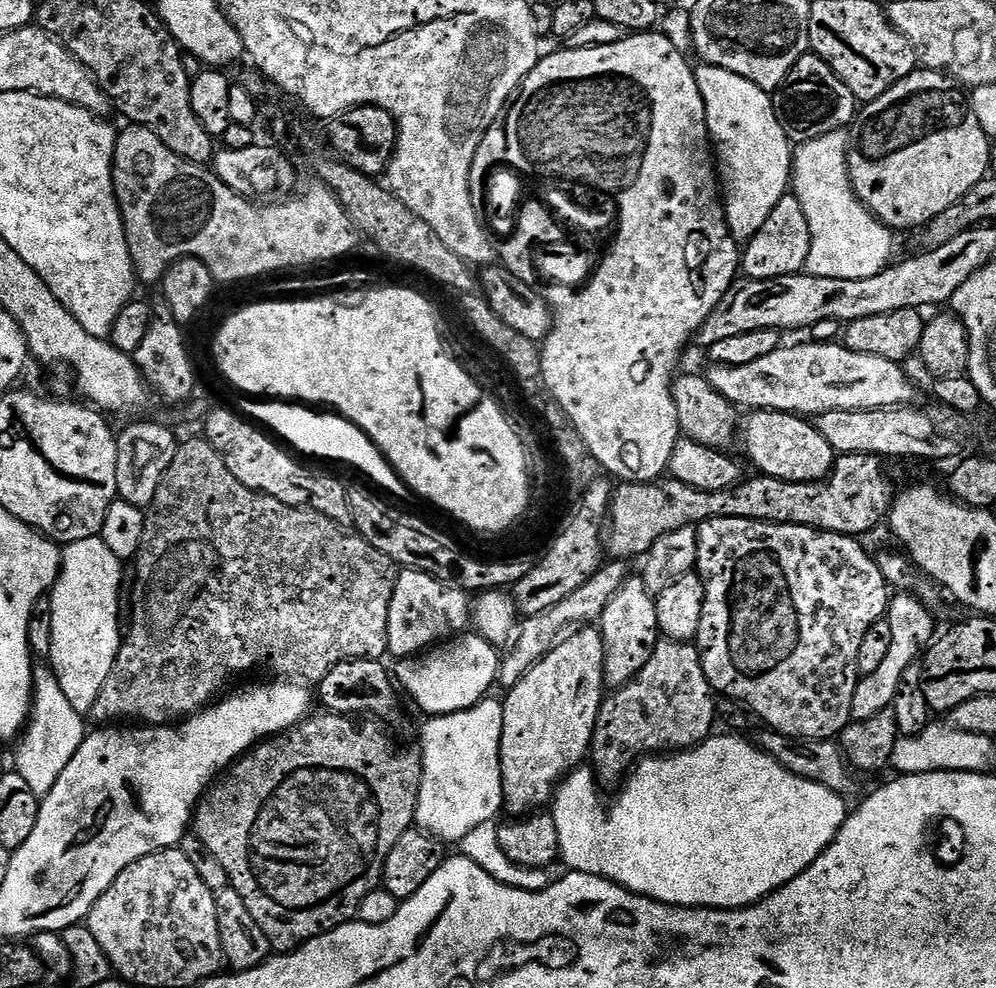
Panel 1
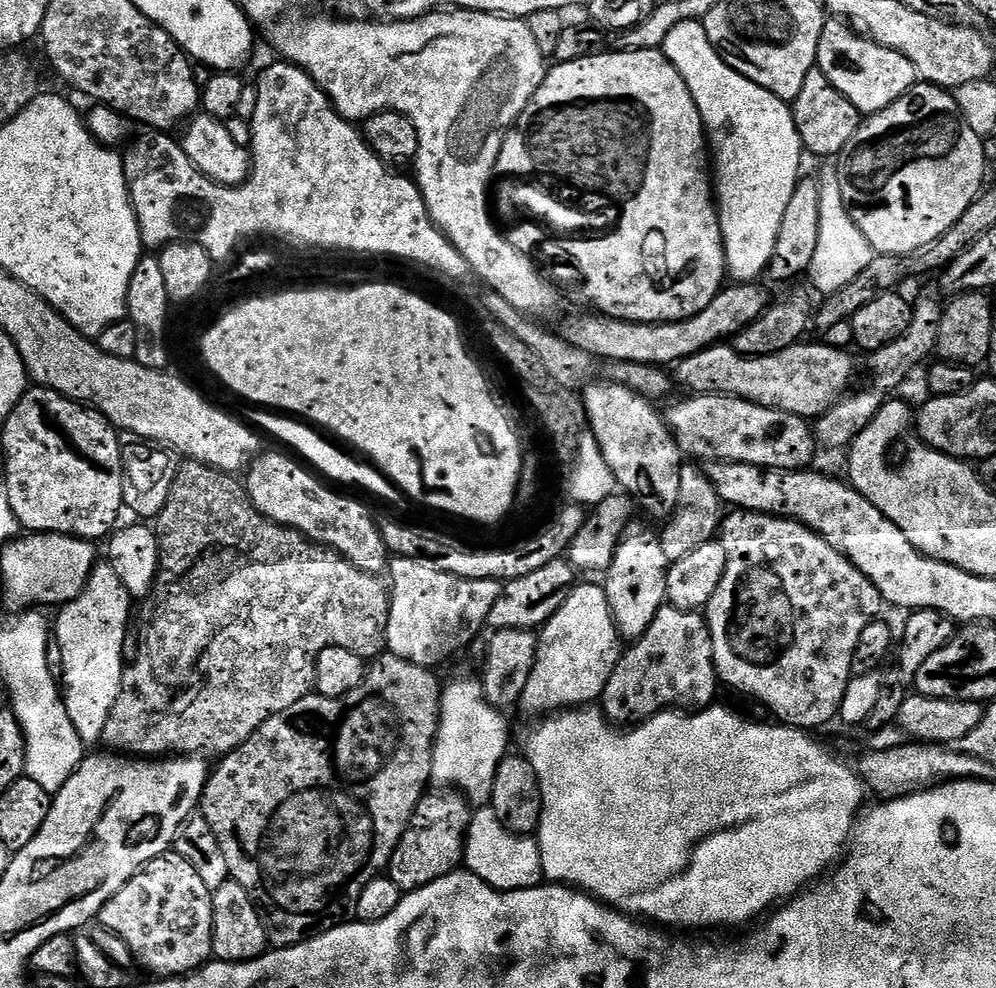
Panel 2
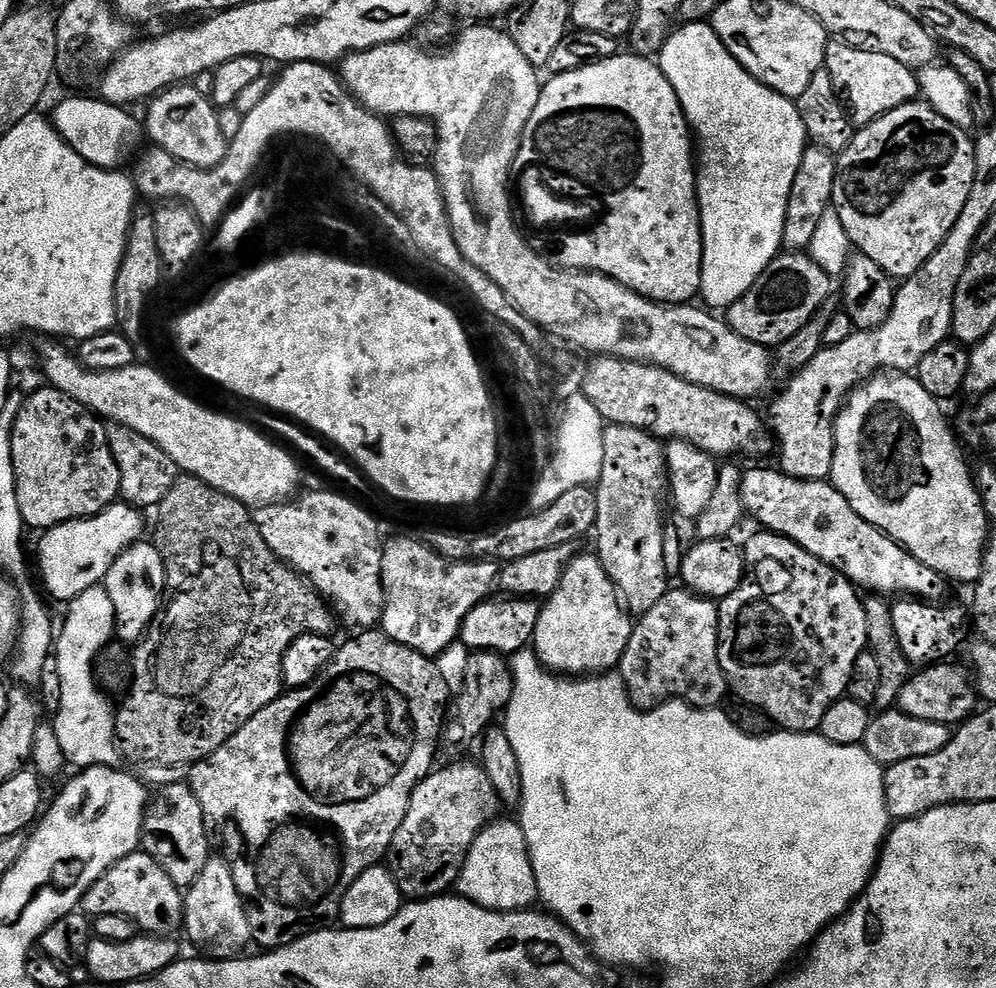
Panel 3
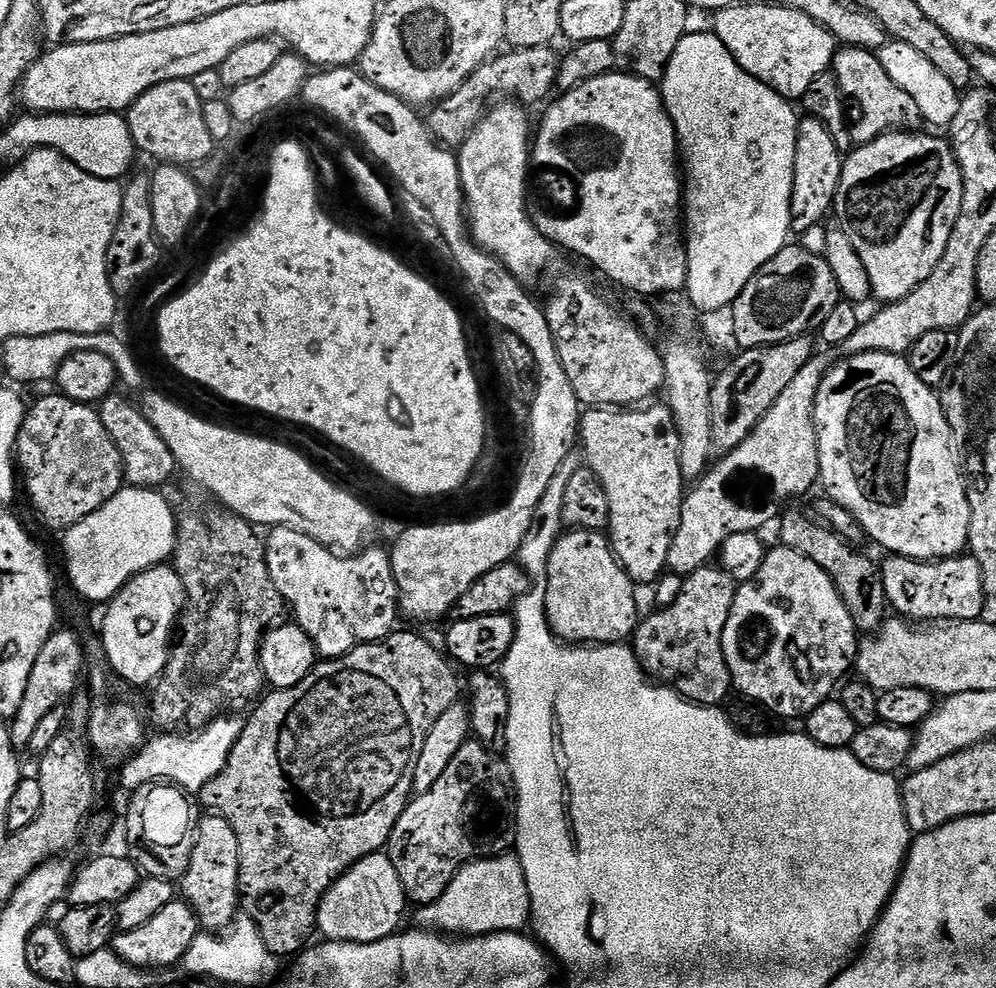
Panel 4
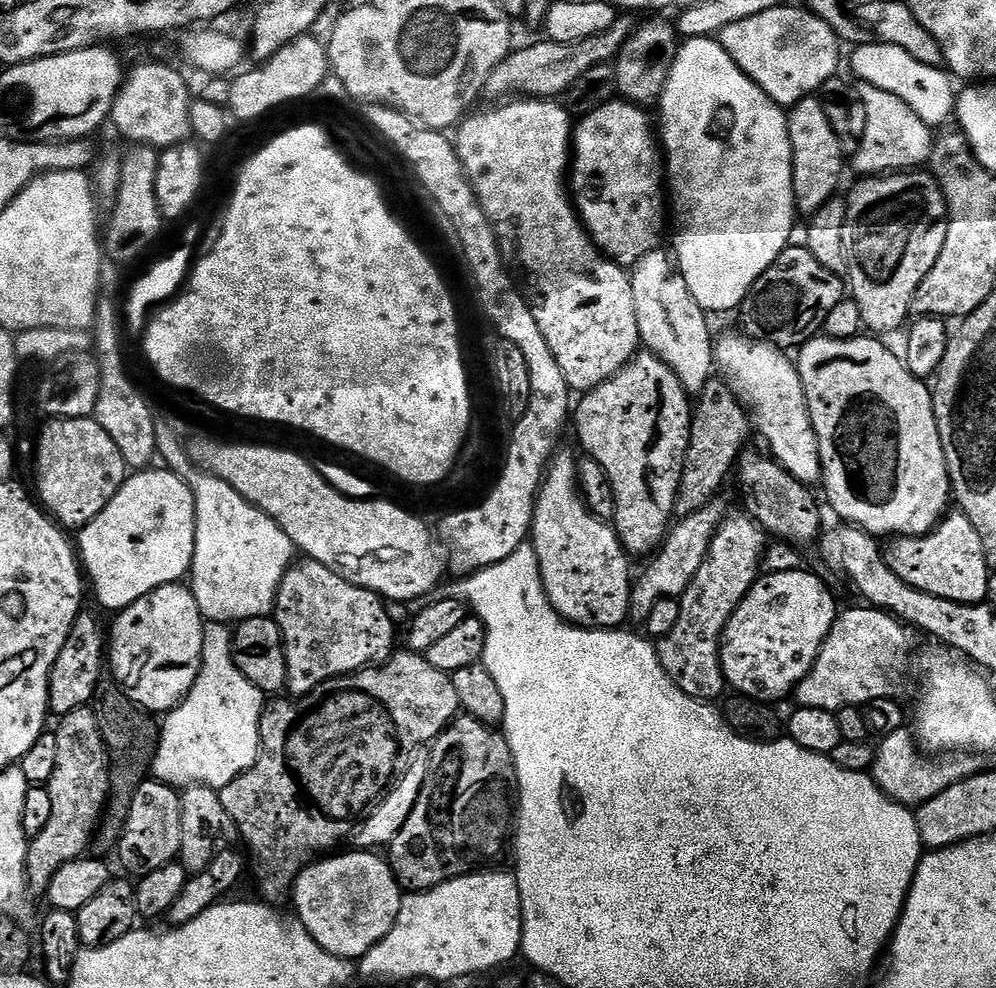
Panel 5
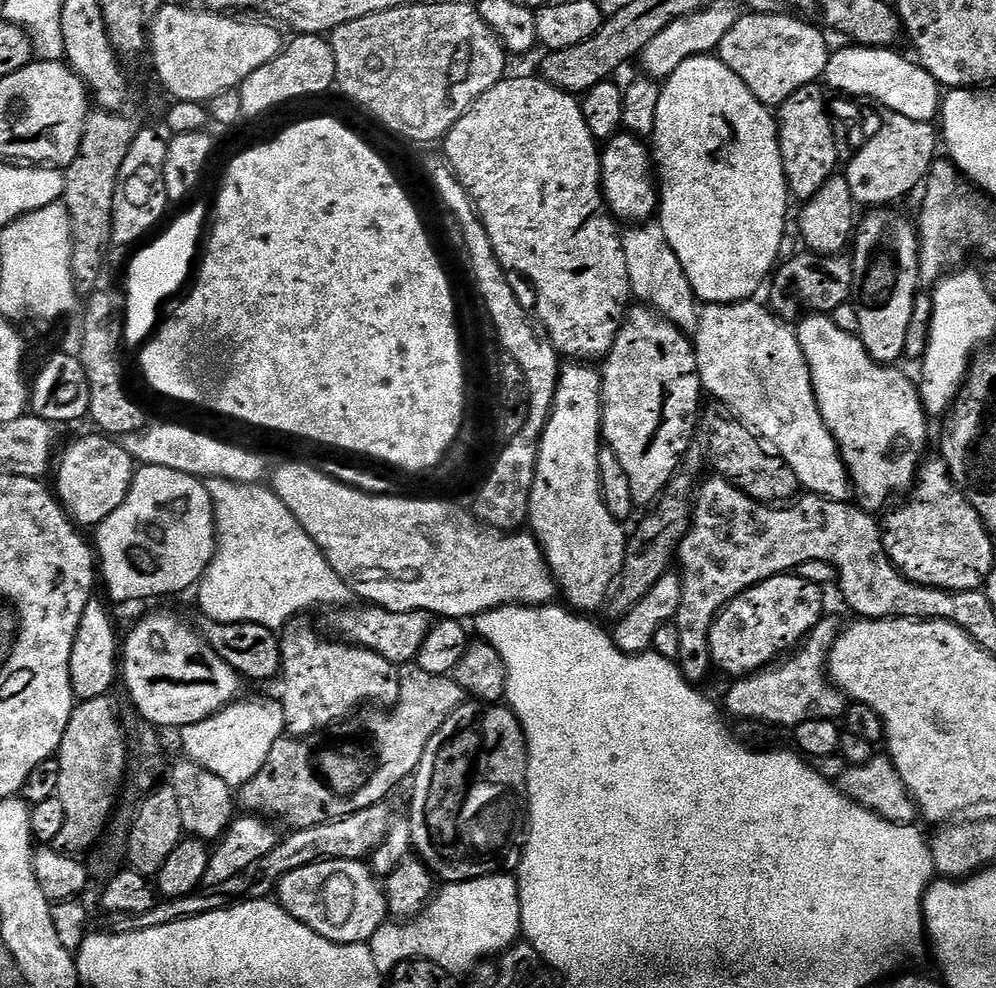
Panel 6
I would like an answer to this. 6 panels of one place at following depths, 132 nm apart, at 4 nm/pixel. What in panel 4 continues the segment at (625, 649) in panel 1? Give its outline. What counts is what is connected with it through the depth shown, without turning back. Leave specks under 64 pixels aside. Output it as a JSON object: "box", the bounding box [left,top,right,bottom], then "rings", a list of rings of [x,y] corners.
{"box":[578,402,686,586],"rings":[[[652,402],[647,406],[632,406],[627,410],[593,408],[585,411],[580,418],[580,434],[578,437],[582,448],[584,444],[584,452],[582,451],[582,456],[586,461],[587,467],[592,468],[594,474],[598,474],[598,478],[606,490],[606,498],[610,498],[610,518],[608,519],[606,535],[612,545],[612,552],[616,555],[618,563],[624,567],[624,573],[640,586],[643,586],[643,584],[648,584],[648,586],[655,585],[656,581],[664,575],[668,567],[670,542],[672,541],[672,535],[676,533],[678,526],[680,525],[680,515],[682,514],[682,506],[684,505],[684,497],[686,495],[686,481],[682,474],[682,470],[680,469],[680,439],[676,437],[676,427],[672,421],[672,412],[668,409],[667,403],[656,403],[657,402]]]}

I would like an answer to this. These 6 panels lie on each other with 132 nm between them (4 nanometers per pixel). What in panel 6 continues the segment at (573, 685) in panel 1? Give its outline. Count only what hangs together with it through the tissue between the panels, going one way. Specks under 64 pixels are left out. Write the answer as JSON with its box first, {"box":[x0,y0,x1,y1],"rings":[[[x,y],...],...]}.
{"box":[527,362,626,614],"rings":[[[568,362],[561,367],[560,377],[558,378],[558,390],[554,394],[554,407],[552,413],[548,415],[548,421],[544,427],[544,432],[540,436],[540,445],[538,446],[538,462],[536,463],[536,473],[534,474],[534,486],[530,494],[530,506],[528,507],[527,523],[532,524],[530,528],[531,535],[536,537],[537,544],[544,551],[544,558],[548,561],[548,568],[552,571],[552,576],[556,579],[556,586],[559,595],[564,596],[563,603],[569,609],[575,610],[580,614],[588,614],[584,612],[599,613],[604,607],[605,600],[608,599],[608,591],[610,590],[610,582],[614,582],[614,578],[618,574],[618,570],[622,570],[622,562],[624,561],[624,545],[626,543],[626,532],[623,532],[621,521],[615,520],[610,514],[610,510],[606,510],[604,499],[600,493],[600,479],[598,478],[598,454],[602,447],[602,437],[600,434],[600,372],[597,371],[591,363],[588,362]]]}

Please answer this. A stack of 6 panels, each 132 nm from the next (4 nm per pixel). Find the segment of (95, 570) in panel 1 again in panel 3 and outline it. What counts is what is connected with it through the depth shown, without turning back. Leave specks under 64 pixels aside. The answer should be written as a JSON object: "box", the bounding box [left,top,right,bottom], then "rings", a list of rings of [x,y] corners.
{"box":[54,586,122,769],"rings":[[[97,586],[78,594],[67,605],[64,625],[59,625],[54,640],[54,655],[58,662],[58,678],[62,678],[62,706],[54,714],[58,746],[73,769],[115,768],[122,753],[116,742],[114,704],[98,683],[96,655],[113,639],[116,631],[116,611],[110,594]]]}

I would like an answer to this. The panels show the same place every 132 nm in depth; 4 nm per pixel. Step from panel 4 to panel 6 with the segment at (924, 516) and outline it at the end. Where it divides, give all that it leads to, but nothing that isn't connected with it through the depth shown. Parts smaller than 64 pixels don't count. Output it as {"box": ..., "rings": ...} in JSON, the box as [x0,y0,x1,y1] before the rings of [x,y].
{"box":[795,315,930,510],"rings":[[[805,315],[795,329],[810,370],[818,410],[844,459],[855,499],[859,507],[865,510],[883,509],[889,503],[887,500],[892,492],[905,493],[915,483],[918,467],[925,455],[924,443],[928,440],[930,417],[920,401],[919,387],[913,381],[911,384],[899,372],[899,367],[878,363],[868,353],[859,336],[851,336],[846,334],[846,330],[838,330],[838,326],[834,326],[831,315]]]}

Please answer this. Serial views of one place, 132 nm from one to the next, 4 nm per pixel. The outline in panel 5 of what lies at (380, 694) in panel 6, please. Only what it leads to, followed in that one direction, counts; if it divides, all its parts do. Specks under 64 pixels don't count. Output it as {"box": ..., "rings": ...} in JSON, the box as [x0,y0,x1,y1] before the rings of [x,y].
{"box":[274,558,396,698],"rings":[[[307,558],[297,559],[282,578],[280,589],[276,591],[276,606],[274,609],[274,619],[276,624],[280,627],[280,633],[284,639],[284,653],[286,654],[286,662],[288,663],[287,691],[292,691],[293,693],[289,693],[296,698],[307,696],[308,693],[313,692],[319,684],[325,684],[327,680],[332,680],[336,676],[349,676],[351,672],[361,672],[364,668],[384,664],[392,656],[394,651],[394,645],[392,645],[392,643],[396,640],[396,628],[392,625],[391,618],[388,617],[387,607],[389,608],[389,605],[386,603],[383,596],[379,596],[379,594],[372,592],[368,588],[363,588],[357,584],[351,584],[349,580],[342,578],[334,570],[322,566],[322,562],[309,560]]]}

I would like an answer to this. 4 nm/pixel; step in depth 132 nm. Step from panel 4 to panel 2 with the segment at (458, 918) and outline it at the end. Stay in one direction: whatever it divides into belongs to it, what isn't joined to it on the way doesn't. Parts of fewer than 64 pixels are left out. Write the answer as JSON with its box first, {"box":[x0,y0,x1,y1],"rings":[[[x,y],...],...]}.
{"box":[463,806,544,892],"rings":[[[480,806],[473,811],[464,839],[463,867],[473,872],[497,892],[517,892],[541,887],[544,880],[540,846],[532,836],[515,836],[498,822],[491,806]]]}

